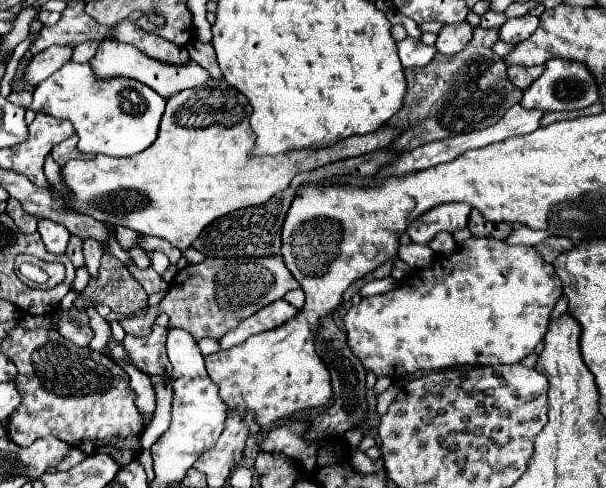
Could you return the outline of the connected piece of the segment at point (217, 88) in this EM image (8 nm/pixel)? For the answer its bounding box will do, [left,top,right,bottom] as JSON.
[62,80,400,251]

